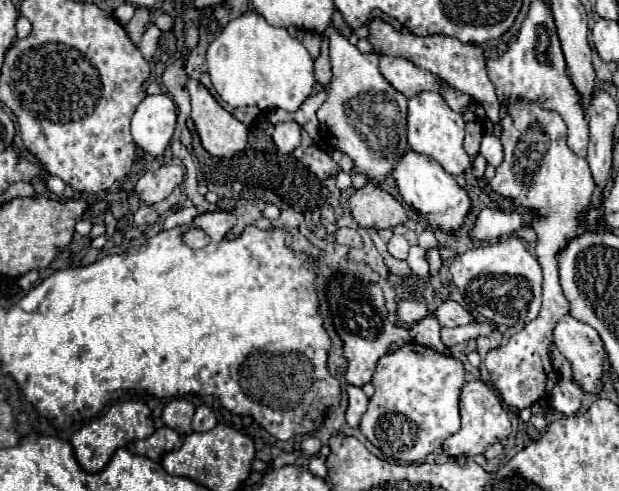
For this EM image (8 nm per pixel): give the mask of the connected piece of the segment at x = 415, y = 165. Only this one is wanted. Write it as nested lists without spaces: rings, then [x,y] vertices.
[[[408,150],[408,154],[398,162],[398,168],[394,170],[392,176],[398,184],[404,202],[412,206],[416,212],[424,214],[432,228],[448,234],[456,234],[462,228],[464,218],[472,208],[472,200],[436,160],[432,160],[430,156],[416,154],[414,150]]]

